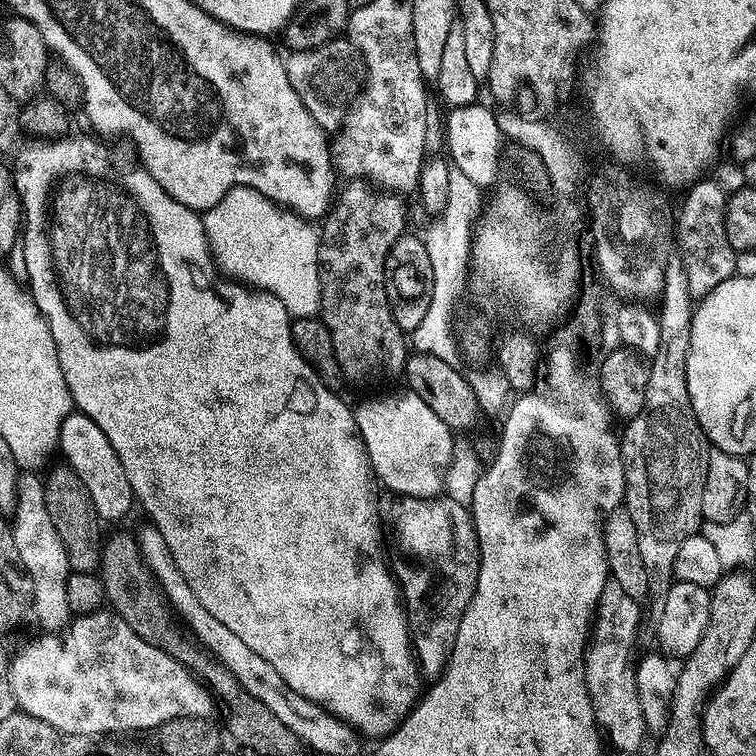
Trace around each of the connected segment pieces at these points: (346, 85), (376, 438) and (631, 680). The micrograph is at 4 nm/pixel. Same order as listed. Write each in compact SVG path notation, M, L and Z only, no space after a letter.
M337 38L310 50L289 51L284 65L294 94L302 98L302 106L310 110L314 122L325 130L339 129L364 87L366 73L359 50L347 38Z
M411 390L397 396L380 396L355 405L356 431L366 446L373 473L396 496L426 498L444 492L444 472L452 457L453 429L438 418Z
M609 579L596 603L596 615L590 625L588 646L584 650L586 690L594 710L594 718L603 735L620 752L636 752L649 735L642 718L642 702L638 702L636 673L632 647L637 647L637 632L642 617L641 601L630 598L618 582Z

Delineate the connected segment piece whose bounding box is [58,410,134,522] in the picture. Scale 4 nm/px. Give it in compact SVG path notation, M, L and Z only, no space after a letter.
M73 410L62 422L60 431L59 455L65 456L67 467L73 468L82 478L86 490L90 490L90 502L94 502L94 510L101 521L120 520L131 508L134 508L132 487L126 478L126 470L122 470L122 462L118 462L118 454L114 454L114 446L98 430L98 426L87 414Z

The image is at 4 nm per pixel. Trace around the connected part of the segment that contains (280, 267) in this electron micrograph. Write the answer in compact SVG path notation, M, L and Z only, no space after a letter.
M231 188L223 198L203 213L204 233L208 239L208 251L212 254L215 267L221 268L228 276L233 276L233 281L239 282L249 289L268 292L274 298L278 298L278 302L282 302L282 306L286 306L289 317L298 316L316 316L320 311L320 228L317 227L311 219L305 218L300 213L281 204L275 204L270 198L266 198L258 190L253 188Z

